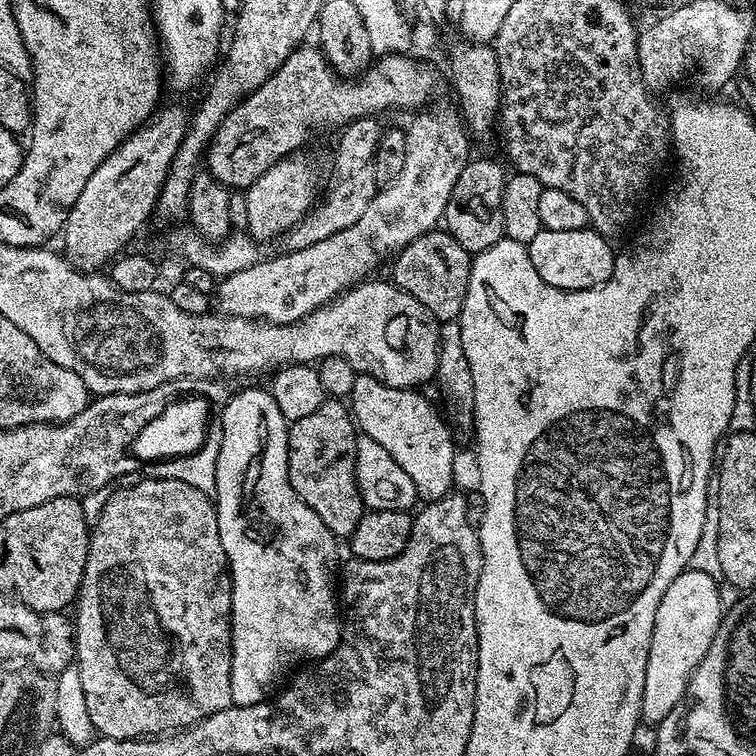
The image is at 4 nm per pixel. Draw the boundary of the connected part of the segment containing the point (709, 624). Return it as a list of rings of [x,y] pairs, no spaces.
[[[686,570],[670,582],[662,602],[658,602],[658,614],[654,614],[654,634],[650,638],[650,654],[646,662],[646,682],[642,690],[640,718],[645,725],[658,726],[688,695],[688,679],[694,674],[698,662],[706,658],[710,642],[720,628],[720,588],[717,577],[708,572]]]

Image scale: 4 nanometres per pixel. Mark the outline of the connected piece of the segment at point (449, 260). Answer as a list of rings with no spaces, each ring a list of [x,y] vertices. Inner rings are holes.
[[[433,230],[414,238],[414,242],[395,253],[390,280],[401,292],[418,298],[437,321],[455,321],[464,305],[473,259],[473,253],[458,246],[447,230]]]

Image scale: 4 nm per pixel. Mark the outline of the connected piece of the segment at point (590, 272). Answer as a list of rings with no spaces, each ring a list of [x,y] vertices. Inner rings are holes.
[[[589,226],[582,230],[546,230],[541,228],[538,235],[528,243],[527,250],[538,278],[555,288],[567,292],[590,290],[612,276],[617,253],[612,252],[609,237],[601,236],[595,228]]]

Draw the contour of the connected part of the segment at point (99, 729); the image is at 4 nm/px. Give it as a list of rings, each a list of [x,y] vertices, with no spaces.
[[[153,475],[149,480],[137,479],[129,488],[117,487],[109,495],[102,514],[91,525],[88,538],[88,557],[86,558],[86,570],[80,583],[80,594],[75,601],[76,616],[74,615],[74,635],[76,638],[76,655],[74,665],[82,682],[83,693],[86,696],[86,710],[89,711],[90,722],[95,731],[101,737],[109,736],[115,740],[138,740],[141,738],[155,738],[165,734],[171,734],[177,730],[191,728],[193,724],[210,718],[210,714],[218,714],[218,710],[226,710],[233,707],[232,695],[230,694],[230,674],[232,673],[232,574],[228,571],[228,559],[226,550],[222,550],[222,538],[218,538],[218,514],[213,497],[202,490],[194,490],[194,486],[186,486],[186,482],[177,480],[163,480]]]

